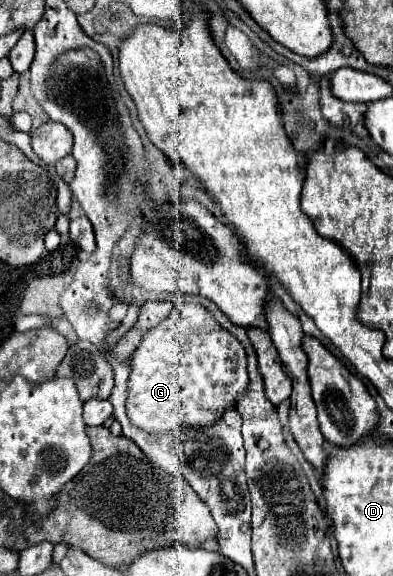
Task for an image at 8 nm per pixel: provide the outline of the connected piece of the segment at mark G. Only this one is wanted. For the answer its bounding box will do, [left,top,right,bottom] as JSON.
[127,303,249,433]

